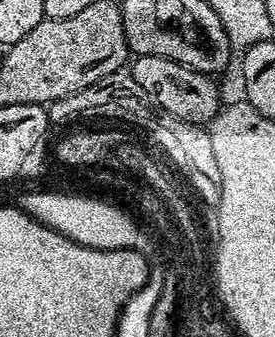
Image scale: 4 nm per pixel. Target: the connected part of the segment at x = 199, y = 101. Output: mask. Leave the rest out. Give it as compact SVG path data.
M139 55L133 61L133 86L167 116L183 119L185 123L202 125L218 114L218 91L214 88L215 80L211 76L185 67L182 63L165 59L162 55Z

